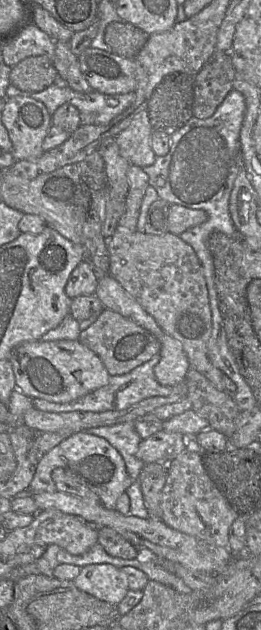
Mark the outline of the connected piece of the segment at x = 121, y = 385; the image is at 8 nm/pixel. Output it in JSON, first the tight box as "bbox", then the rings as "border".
{"bbox":[33,354,179,412],"border":[[[157,354],[147,362],[141,364],[126,374],[115,376],[110,375],[107,385],[98,388],[91,393],[88,393],[77,400],[68,403],[56,403],[40,398],[35,398],[33,399],[34,407],[47,412],[103,412],[107,410],[125,410],[130,406],[140,402],[141,400],[149,397],[165,397],[178,393],[179,386],[163,386],[157,381],[154,375],[154,368],[159,360],[160,356]]]}

